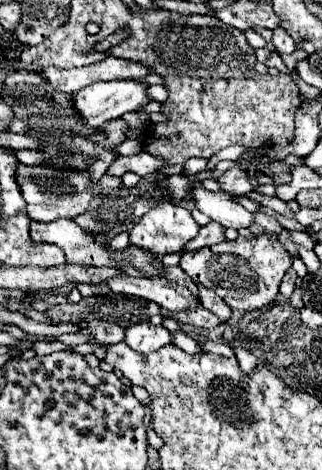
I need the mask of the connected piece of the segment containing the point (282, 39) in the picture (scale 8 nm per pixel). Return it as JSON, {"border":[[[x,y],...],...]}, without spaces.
{"border":[[[275,28],[273,30],[273,48],[275,48],[275,52],[279,52],[279,54],[291,54],[293,50],[295,50],[295,42],[293,42],[293,38],[285,32],[285,28]]]}

